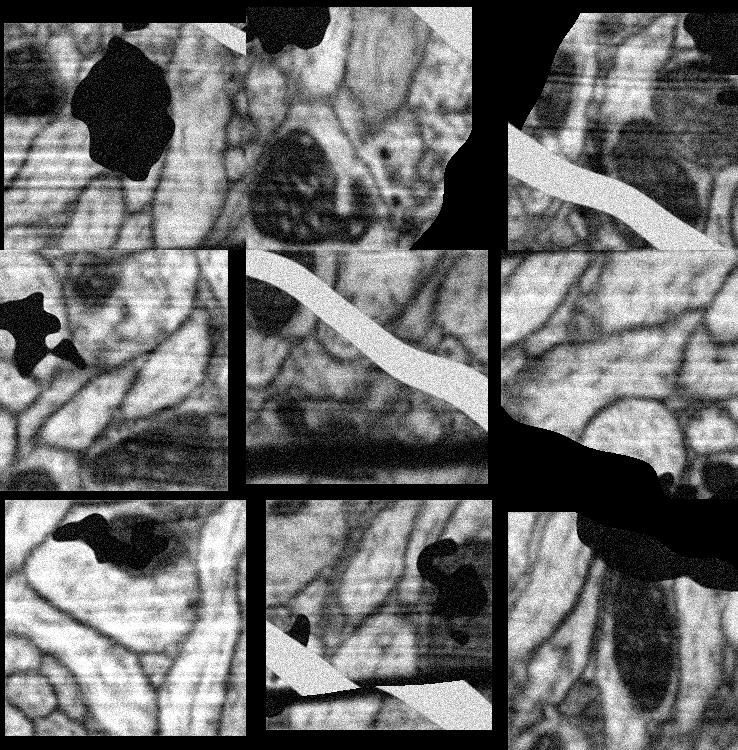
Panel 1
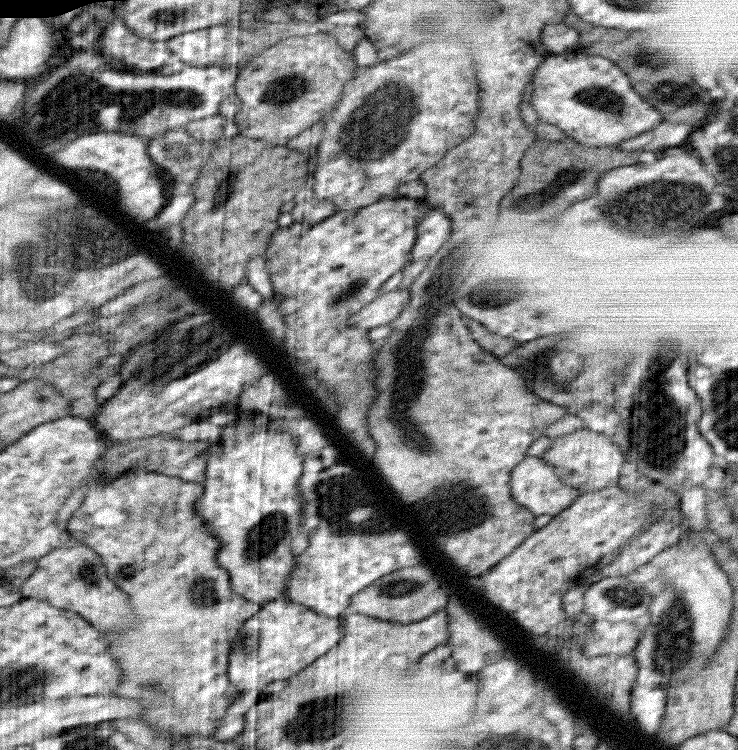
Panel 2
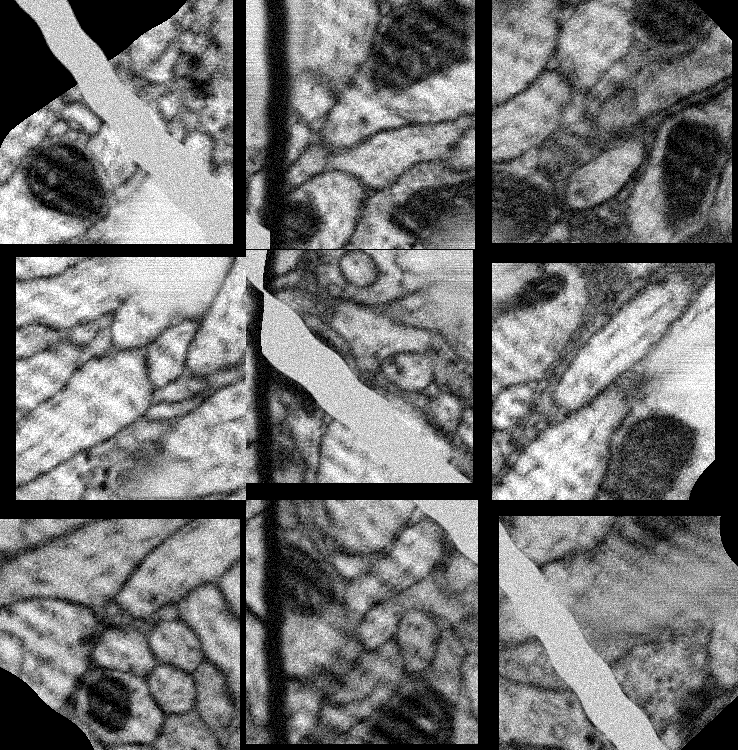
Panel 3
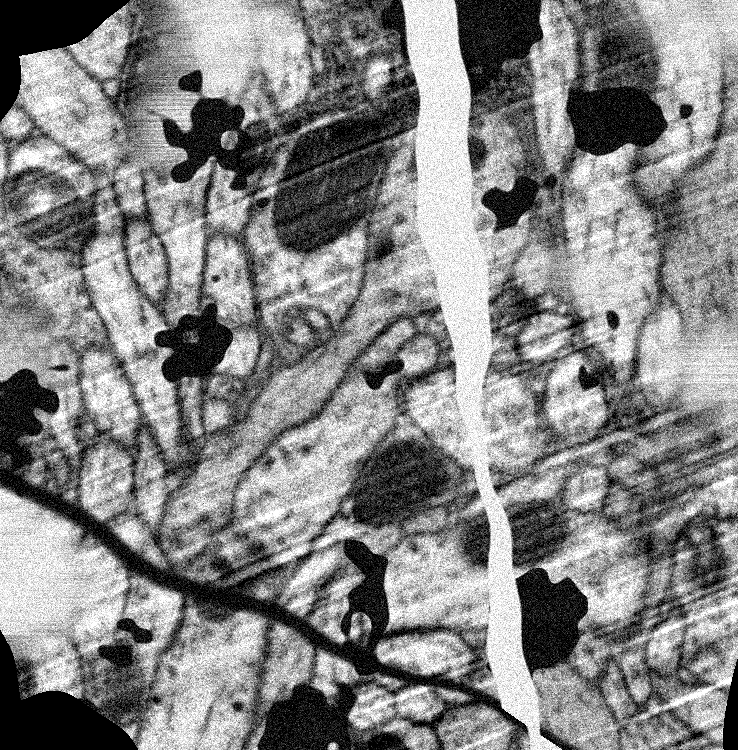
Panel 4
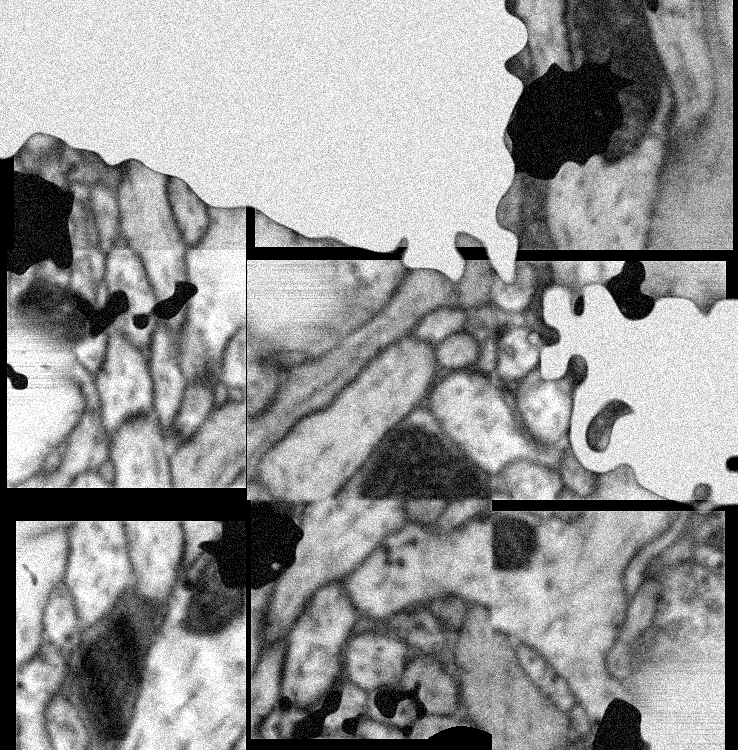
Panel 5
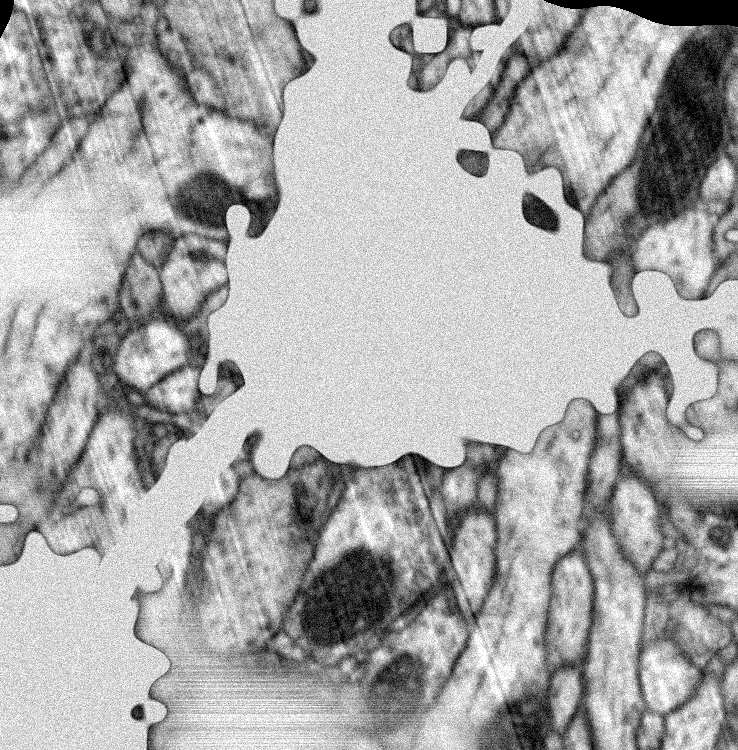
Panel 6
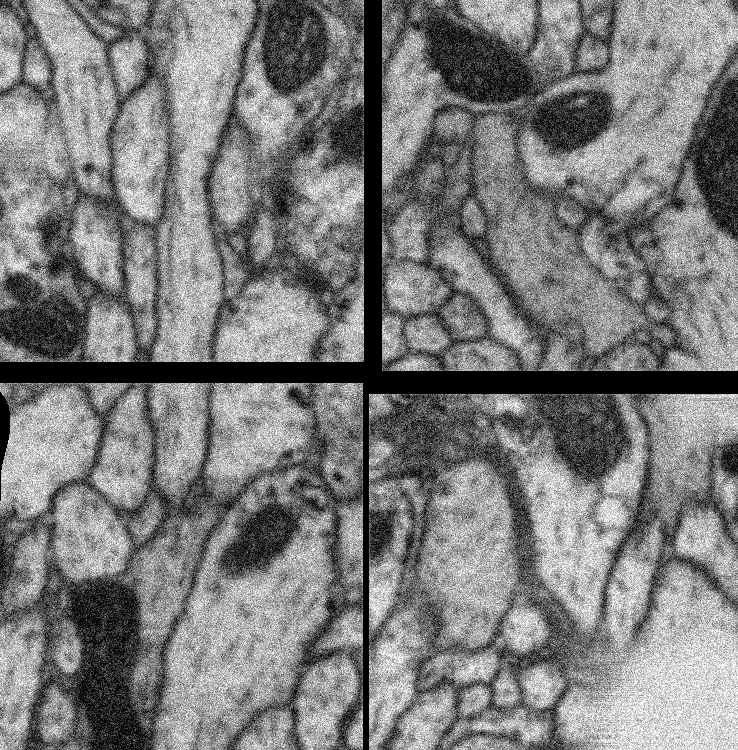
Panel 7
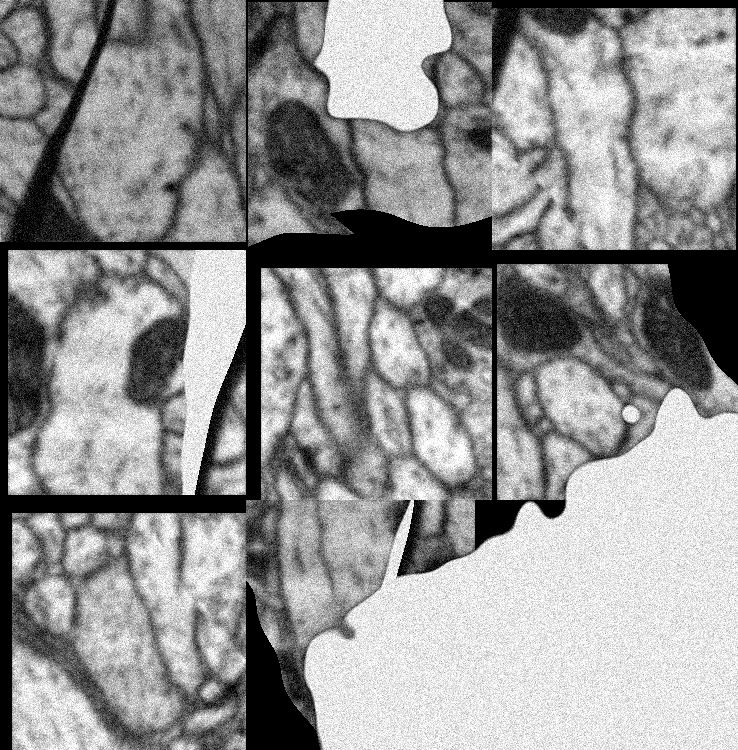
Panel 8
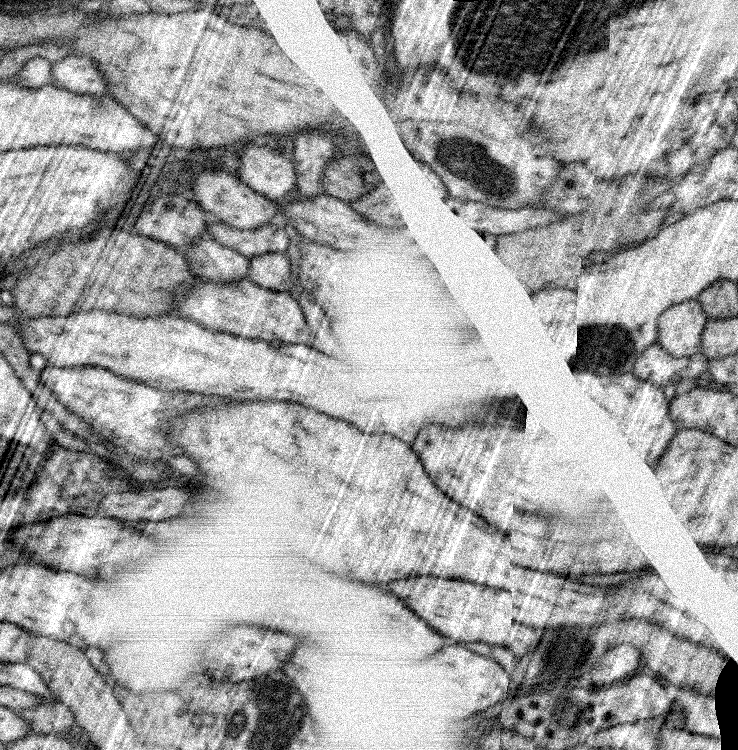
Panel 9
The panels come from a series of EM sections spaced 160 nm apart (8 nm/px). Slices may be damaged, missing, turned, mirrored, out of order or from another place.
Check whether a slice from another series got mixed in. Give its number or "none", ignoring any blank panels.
2

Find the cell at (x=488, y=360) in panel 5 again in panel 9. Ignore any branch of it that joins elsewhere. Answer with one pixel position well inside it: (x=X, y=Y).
(x=270, y=237)

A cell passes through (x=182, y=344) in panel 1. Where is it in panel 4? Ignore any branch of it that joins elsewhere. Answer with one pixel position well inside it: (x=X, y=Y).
(x=284, y=48)

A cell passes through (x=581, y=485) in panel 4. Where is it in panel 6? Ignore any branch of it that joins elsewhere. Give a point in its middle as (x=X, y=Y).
(x=197, y=264)

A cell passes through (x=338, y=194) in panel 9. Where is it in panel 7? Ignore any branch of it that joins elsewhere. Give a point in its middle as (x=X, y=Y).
(x=596, y=0)

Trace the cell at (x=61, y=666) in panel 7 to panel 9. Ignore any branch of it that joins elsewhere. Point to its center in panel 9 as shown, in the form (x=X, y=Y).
(x=620, y=662)

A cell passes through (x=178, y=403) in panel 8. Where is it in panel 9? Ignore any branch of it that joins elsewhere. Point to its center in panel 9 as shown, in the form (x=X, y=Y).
(x=390, y=205)

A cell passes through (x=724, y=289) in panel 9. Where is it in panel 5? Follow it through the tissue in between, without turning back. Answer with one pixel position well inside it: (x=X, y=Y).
(x=433, y=691)

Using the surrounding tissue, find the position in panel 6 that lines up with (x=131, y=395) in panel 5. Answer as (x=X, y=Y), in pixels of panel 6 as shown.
(x=634, y=376)

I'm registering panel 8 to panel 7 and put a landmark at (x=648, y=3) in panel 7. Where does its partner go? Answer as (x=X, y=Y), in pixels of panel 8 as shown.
(x=125, y=466)

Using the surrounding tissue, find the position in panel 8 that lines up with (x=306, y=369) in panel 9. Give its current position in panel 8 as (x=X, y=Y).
(x=584, y=173)

